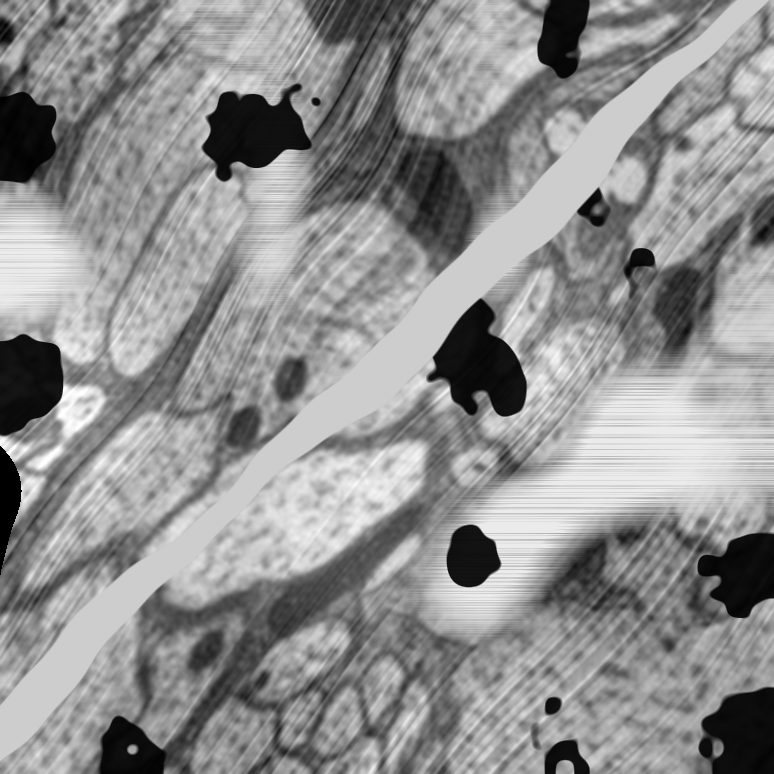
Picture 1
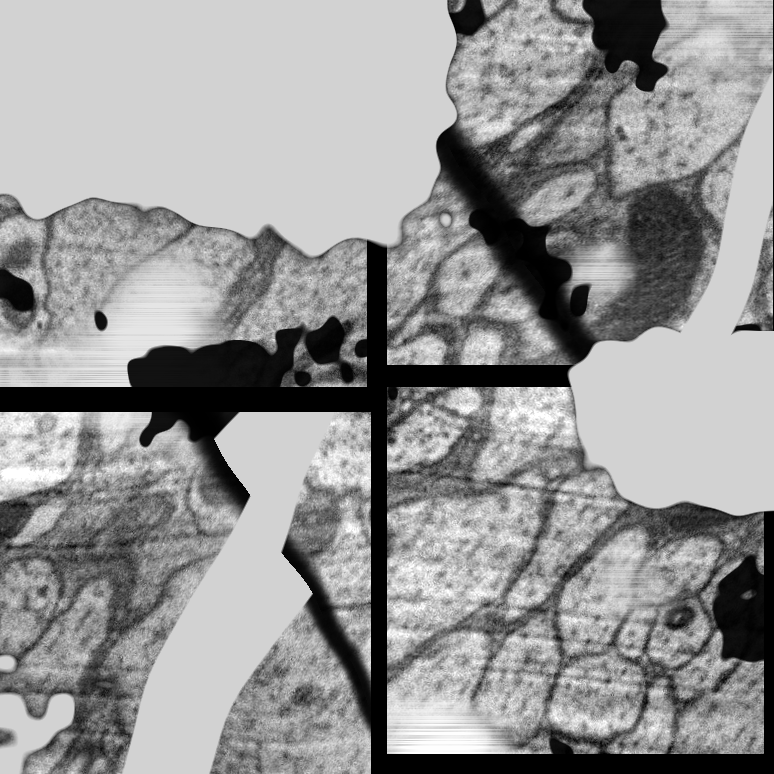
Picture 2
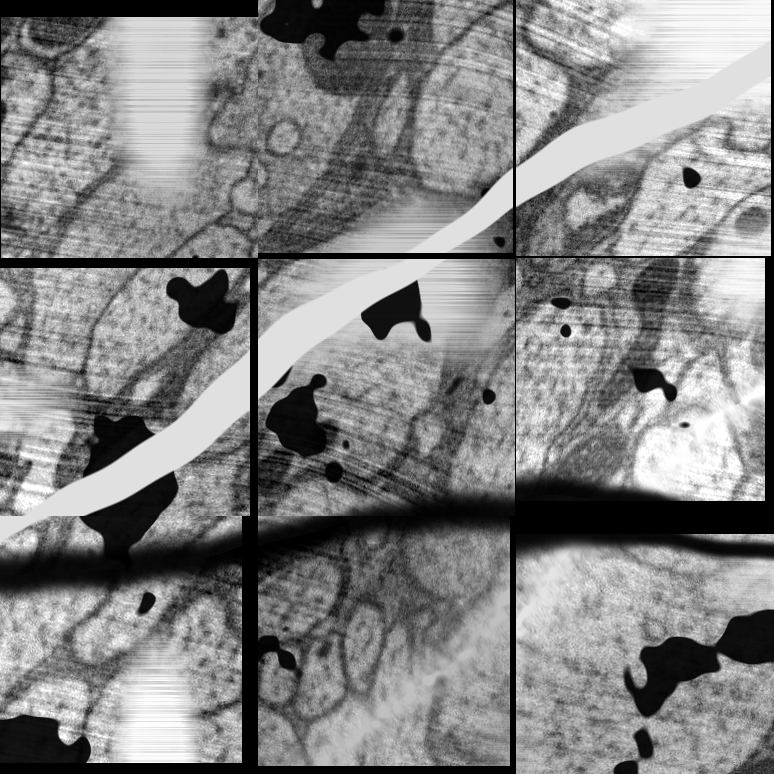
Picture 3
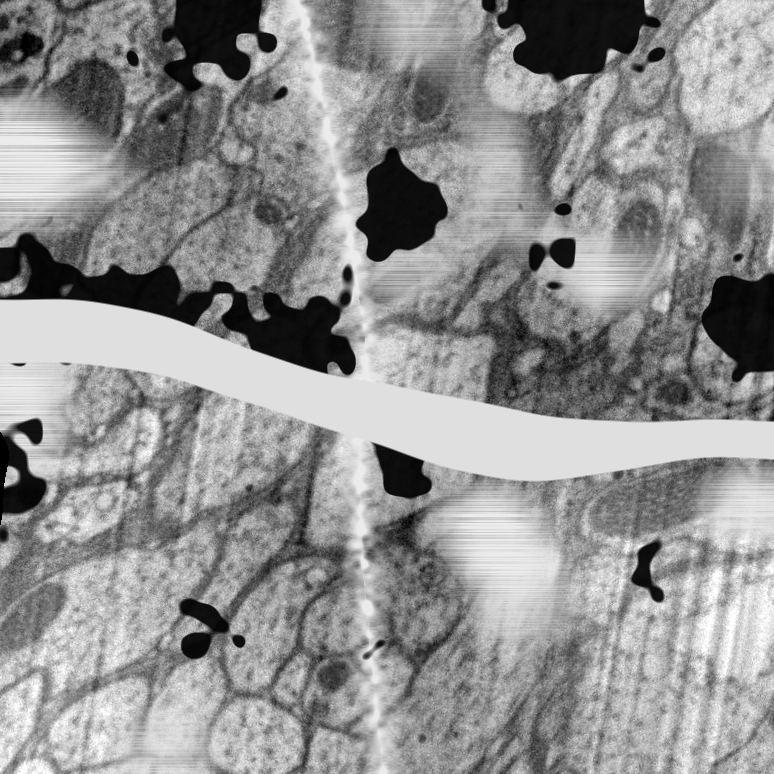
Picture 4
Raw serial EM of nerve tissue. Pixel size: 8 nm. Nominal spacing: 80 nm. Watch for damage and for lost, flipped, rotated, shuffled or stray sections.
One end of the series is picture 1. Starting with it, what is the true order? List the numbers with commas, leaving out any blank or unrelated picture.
1, 3, 2, 4

